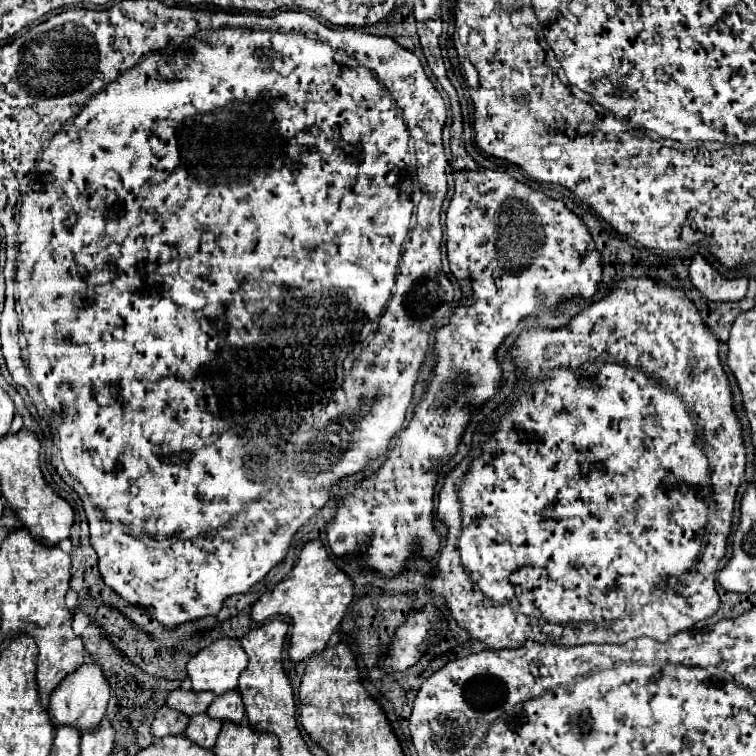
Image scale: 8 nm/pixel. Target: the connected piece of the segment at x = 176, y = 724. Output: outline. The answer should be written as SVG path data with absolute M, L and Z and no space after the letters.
M164 706L160 708L160 712L156 712L156 718L152 722L152 734L154 738L164 738L170 734L184 734L186 726L188 726L188 716Z

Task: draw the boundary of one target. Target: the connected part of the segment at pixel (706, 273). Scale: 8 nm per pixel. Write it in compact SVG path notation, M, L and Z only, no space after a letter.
M700 252L694 254L694 258L692 258L690 278L692 278L692 284L708 300L724 300L724 302L742 300L746 294L746 288L748 288L746 276L730 278L730 276L718 272Z

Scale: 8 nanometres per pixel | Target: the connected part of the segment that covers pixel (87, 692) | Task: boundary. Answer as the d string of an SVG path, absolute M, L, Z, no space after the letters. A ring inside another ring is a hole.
M90 660L76 668L76 672L68 674L58 688L50 694L50 716L54 724L72 724L80 732L86 732L90 728L96 728L106 712L110 692L108 692L108 680L104 680L104 672L98 664L92 664Z

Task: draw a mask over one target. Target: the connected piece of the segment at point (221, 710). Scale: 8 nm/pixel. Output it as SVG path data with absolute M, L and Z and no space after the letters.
M236 690L236 692L224 692L224 696L216 696L208 708L208 716L240 722L244 716L244 704L240 692Z

